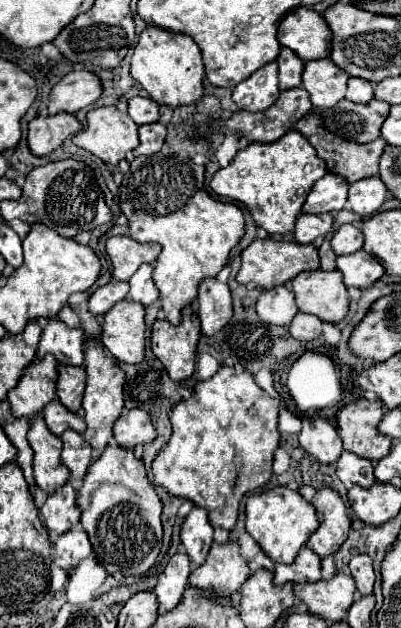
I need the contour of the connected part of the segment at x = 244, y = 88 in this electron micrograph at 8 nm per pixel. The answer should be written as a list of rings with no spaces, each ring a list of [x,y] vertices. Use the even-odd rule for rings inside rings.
[[[270,62],[234,86],[232,100],[236,102],[238,110],[264,112],[278,100],[278,94],[278,64]]]

